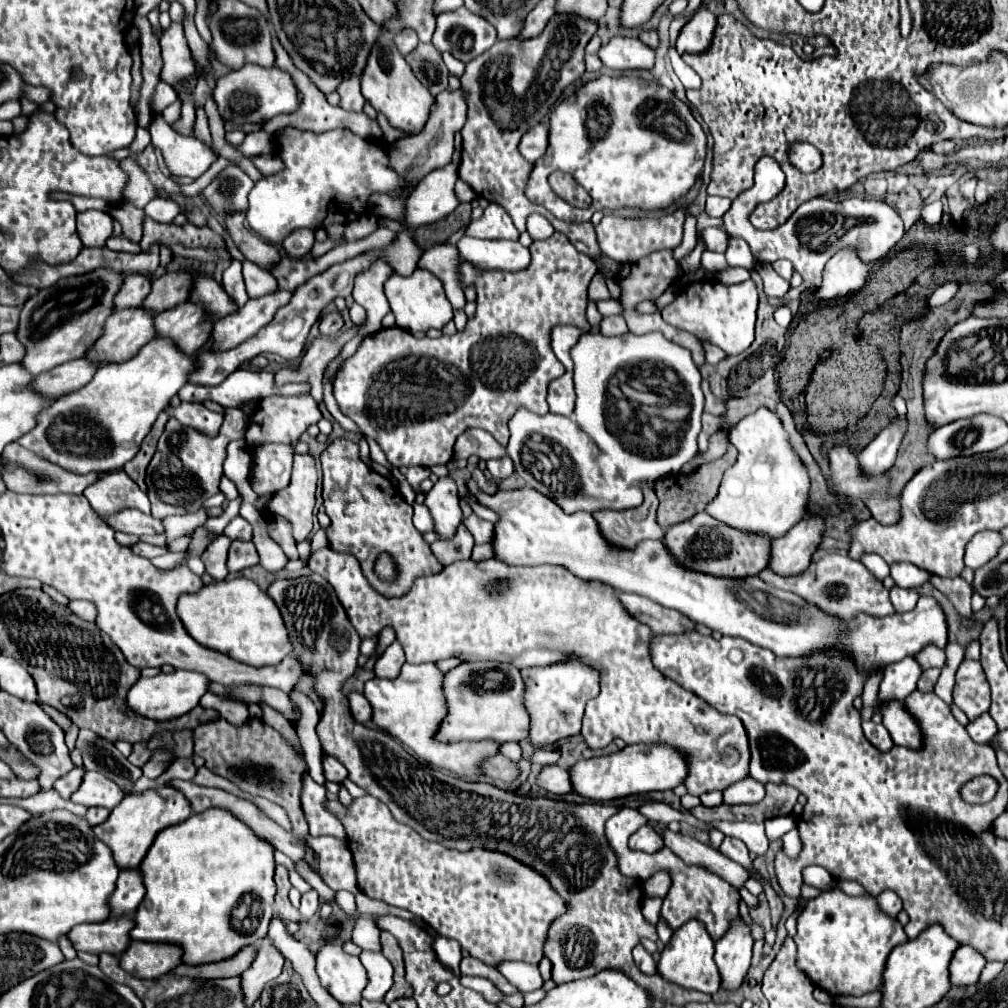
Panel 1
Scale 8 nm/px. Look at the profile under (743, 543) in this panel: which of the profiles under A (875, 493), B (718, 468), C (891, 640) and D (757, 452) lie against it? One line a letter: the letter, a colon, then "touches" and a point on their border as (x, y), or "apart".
A: apart
B: touches (685, 520)
C: touches (702, 570)
D: touches (735, 527)

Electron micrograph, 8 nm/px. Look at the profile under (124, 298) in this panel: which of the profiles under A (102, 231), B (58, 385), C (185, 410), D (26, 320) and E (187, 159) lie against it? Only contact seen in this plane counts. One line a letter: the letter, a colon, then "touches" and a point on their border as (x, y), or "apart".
A: apart
B: apart
C: apart
D: touches (118, 292)
E: apart

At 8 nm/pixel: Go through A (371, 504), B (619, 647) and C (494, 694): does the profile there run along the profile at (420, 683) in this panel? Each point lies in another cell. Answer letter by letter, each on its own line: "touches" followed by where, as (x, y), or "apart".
A: apart
B: touches (420, 662)
C: touches (447, 713)

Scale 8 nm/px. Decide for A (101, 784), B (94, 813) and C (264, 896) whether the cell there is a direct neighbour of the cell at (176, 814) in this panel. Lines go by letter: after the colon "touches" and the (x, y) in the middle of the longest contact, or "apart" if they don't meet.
A: touches (118, 802)
B: touches (105, 819)
C: touches (157, 834)

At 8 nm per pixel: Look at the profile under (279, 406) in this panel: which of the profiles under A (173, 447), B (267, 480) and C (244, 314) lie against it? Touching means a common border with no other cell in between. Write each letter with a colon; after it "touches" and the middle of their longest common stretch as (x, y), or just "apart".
A: touches (246, 426)
B: touches (274, 443)
C: apart

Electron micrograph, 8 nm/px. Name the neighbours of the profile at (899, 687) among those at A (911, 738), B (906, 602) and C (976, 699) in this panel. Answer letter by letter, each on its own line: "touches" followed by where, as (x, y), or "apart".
A: touches (890, 702)
B: apart
C: apart

